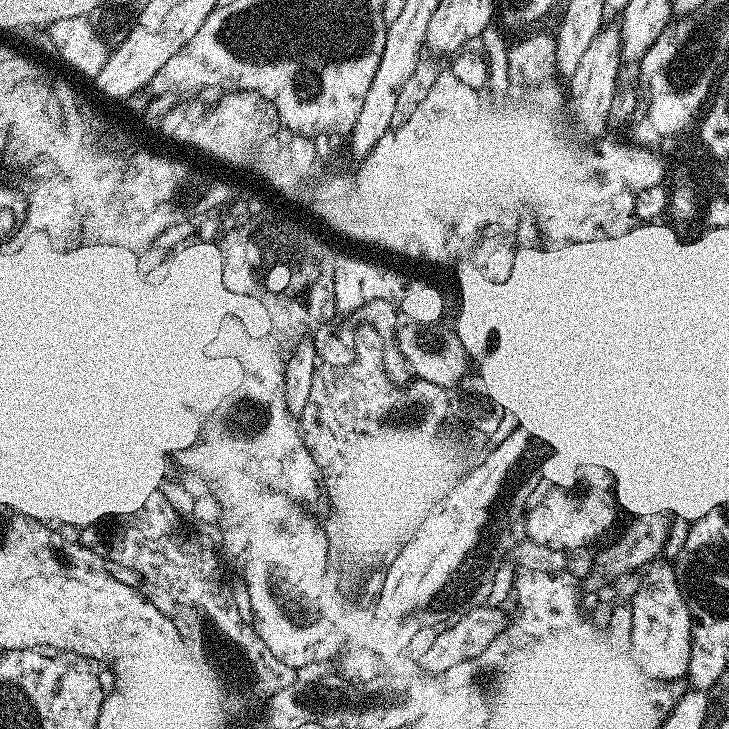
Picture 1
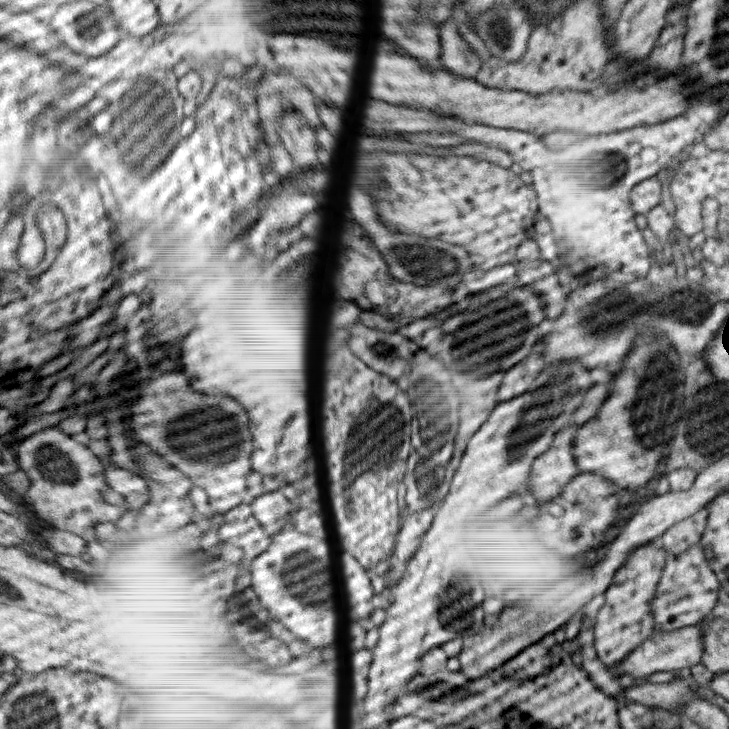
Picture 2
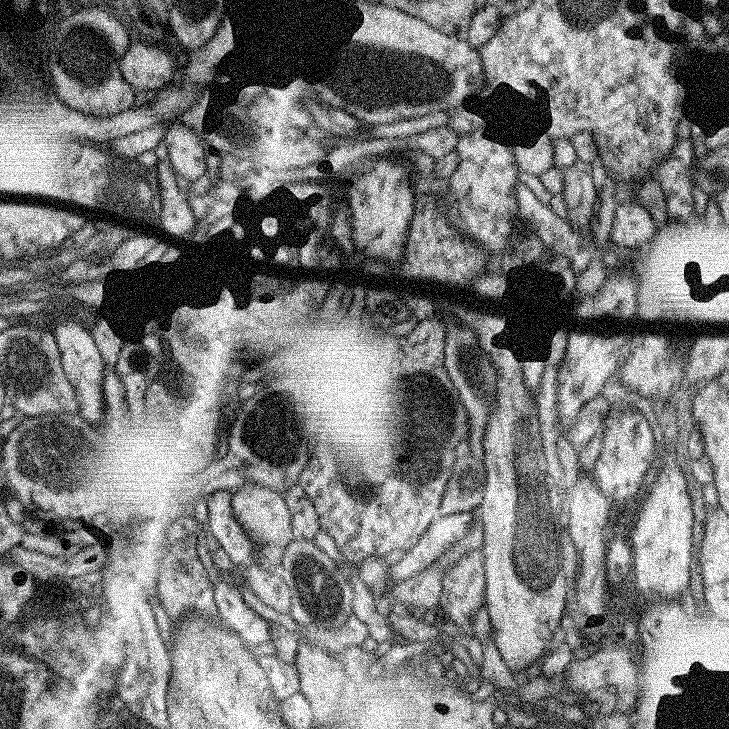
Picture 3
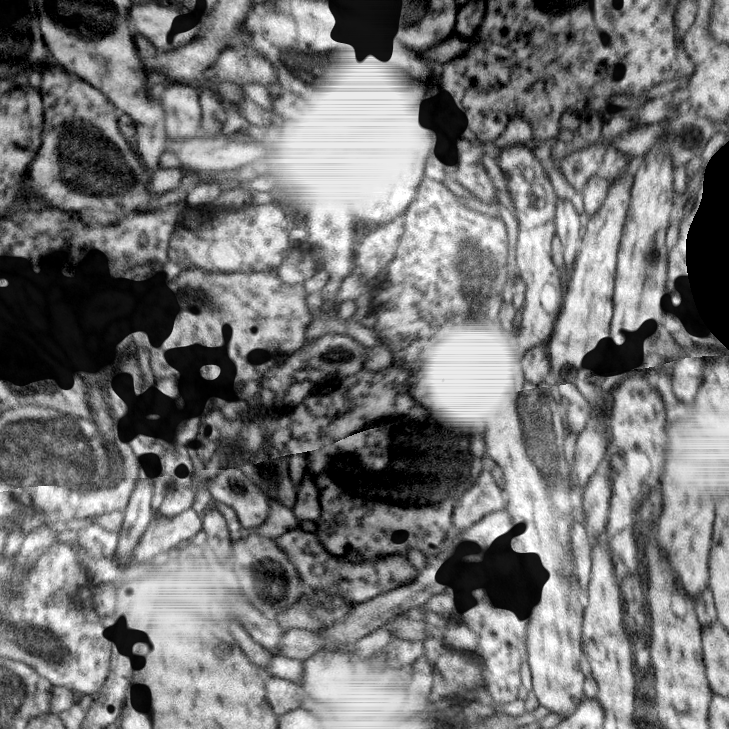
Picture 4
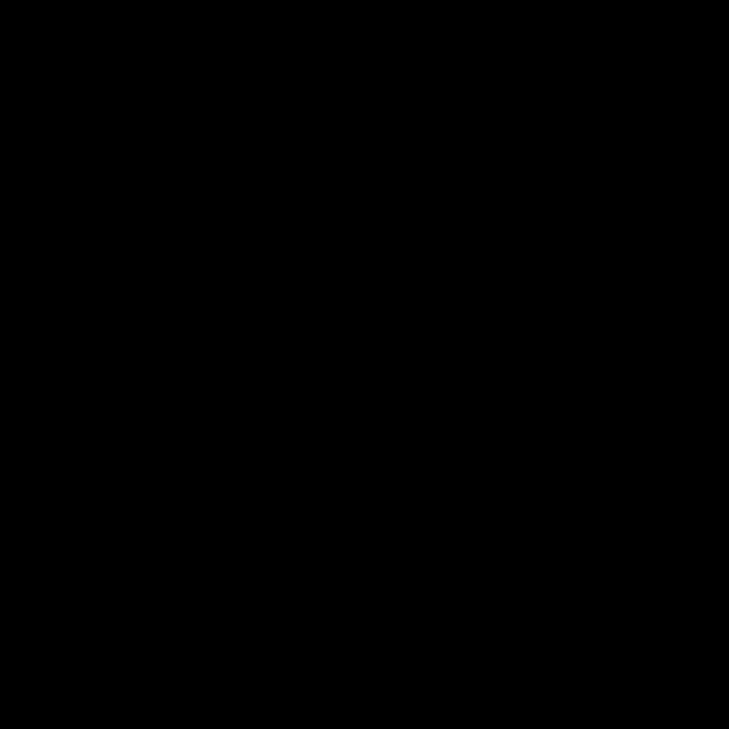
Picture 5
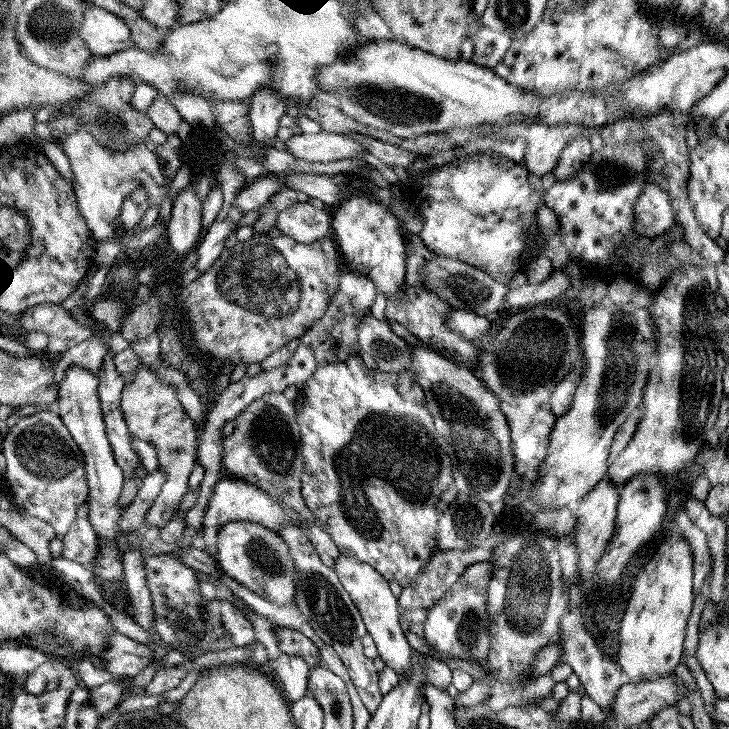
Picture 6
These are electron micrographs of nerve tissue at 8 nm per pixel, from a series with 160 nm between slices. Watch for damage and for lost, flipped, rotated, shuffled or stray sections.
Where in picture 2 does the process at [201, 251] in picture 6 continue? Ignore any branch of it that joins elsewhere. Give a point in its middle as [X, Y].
[286, 211]

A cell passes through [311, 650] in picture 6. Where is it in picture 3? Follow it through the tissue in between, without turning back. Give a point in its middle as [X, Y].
[253, 629]

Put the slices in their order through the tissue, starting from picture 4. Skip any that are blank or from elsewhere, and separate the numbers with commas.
4, 3, 6, 2, 1

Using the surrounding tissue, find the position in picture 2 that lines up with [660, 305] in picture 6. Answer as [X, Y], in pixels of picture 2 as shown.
[627, 283]

